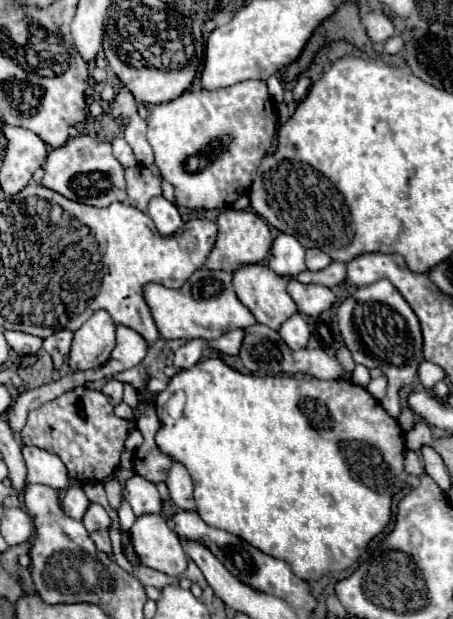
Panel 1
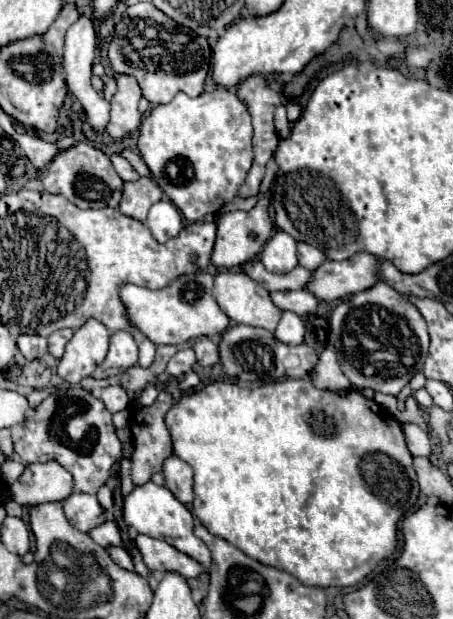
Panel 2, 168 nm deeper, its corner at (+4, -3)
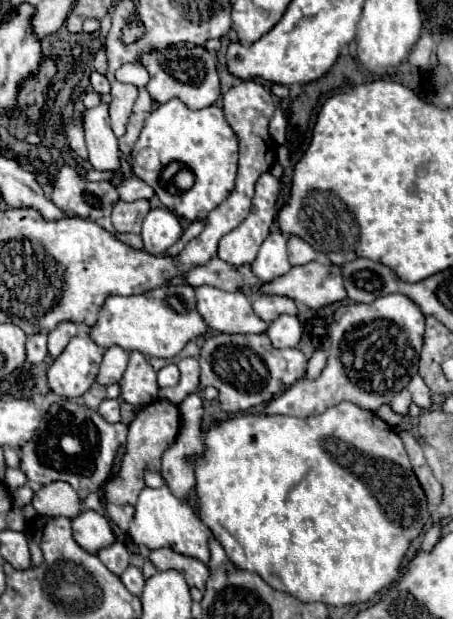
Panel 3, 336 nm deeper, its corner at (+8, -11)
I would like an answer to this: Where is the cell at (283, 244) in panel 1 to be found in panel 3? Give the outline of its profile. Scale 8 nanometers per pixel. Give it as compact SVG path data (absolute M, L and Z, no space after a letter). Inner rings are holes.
M270 233L266 237L266 241L262 243L262 247L258 251L258 257L252 263L252 271L260 281L268 283L268 279L286 275L292 269L292 265L288 261L286 243L288 243L288 239L282 233Z

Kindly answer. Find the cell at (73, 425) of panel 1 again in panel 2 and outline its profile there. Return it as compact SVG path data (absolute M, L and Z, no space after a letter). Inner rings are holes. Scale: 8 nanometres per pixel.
M64 387L48 395L24 421L24 437L14 443L22 463L58 461L74 477L74 491L96 495L108 483L112 467L122 453L112 413L100 399L80 387Z

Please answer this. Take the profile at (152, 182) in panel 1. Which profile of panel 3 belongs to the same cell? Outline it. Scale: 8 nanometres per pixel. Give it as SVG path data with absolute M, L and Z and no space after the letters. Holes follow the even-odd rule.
M120 199L112 211L112 225L118 233L140 233L142 221L148 211L150 211L148 199L138 199L132 203Z

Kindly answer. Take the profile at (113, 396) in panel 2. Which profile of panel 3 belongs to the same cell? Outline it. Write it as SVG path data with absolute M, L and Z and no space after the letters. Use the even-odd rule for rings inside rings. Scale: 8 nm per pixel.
M104 399L98 407L98 413L110 421L110 423L116 423L120 421L120 401L118 399Z

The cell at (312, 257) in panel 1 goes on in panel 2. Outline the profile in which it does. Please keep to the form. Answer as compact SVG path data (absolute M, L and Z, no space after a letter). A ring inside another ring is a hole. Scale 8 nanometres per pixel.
M298 243L298 263L306 269L316 269L322 261L326 259L326 255L318 249L318 247L312 247L308 243Z

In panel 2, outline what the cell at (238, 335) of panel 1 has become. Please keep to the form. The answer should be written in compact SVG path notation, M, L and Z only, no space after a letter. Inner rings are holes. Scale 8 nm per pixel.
M202 337L194 343L194 353L196 353L196 363L202 367L212 367L214 363L220 361L220 355L216 351L216 343L208 337Z

